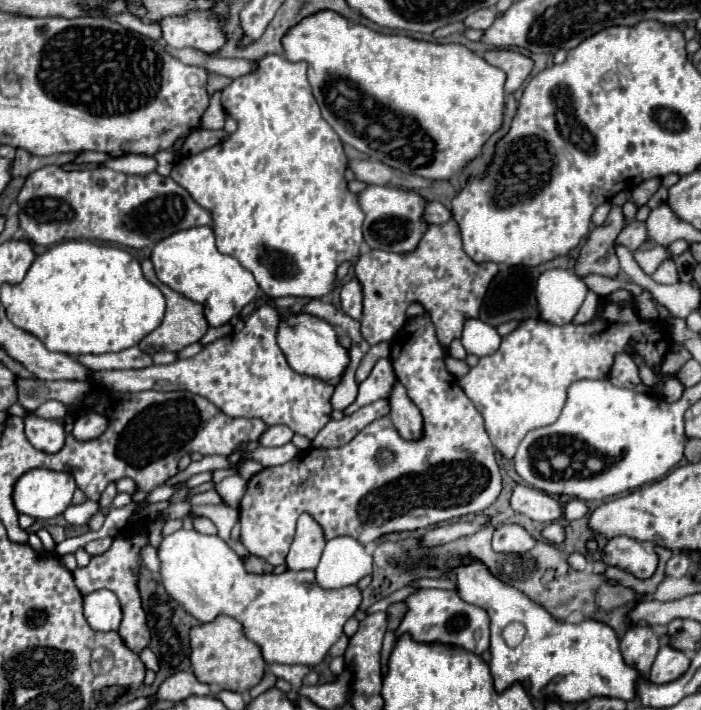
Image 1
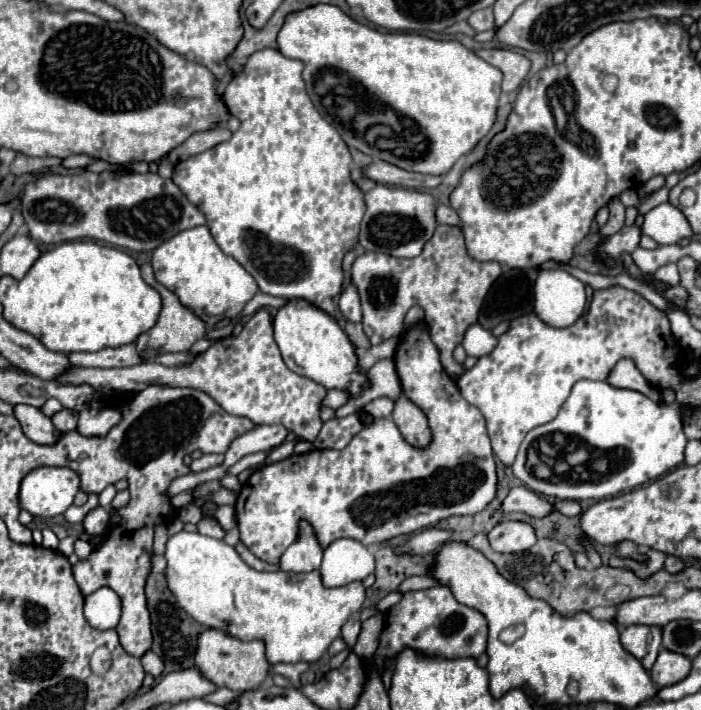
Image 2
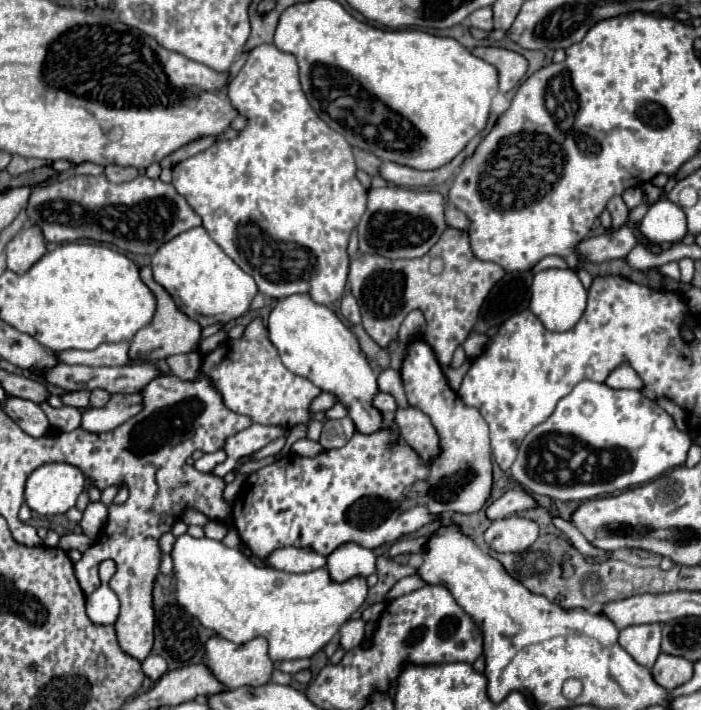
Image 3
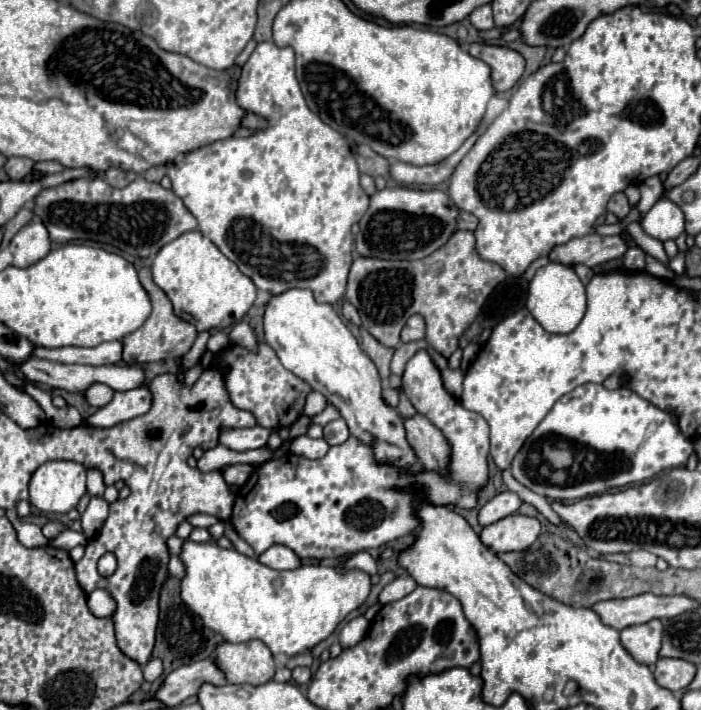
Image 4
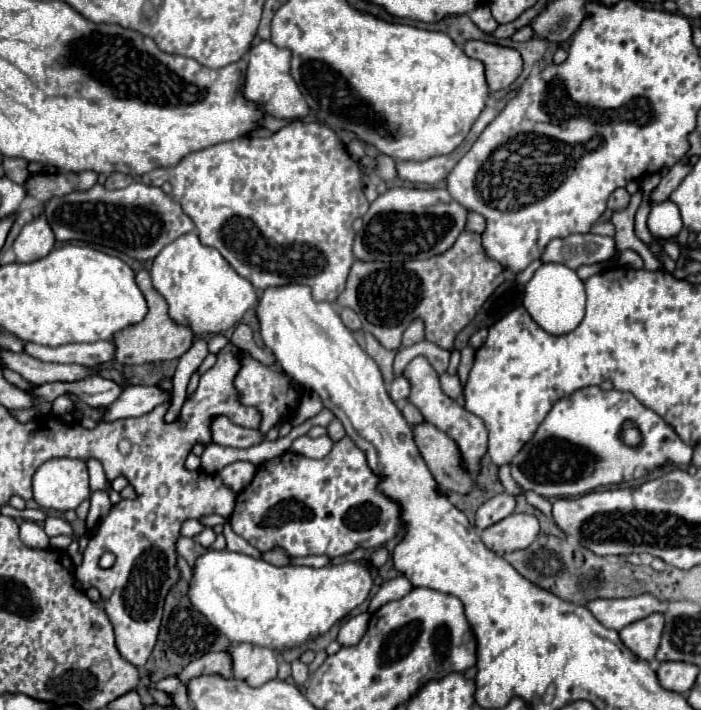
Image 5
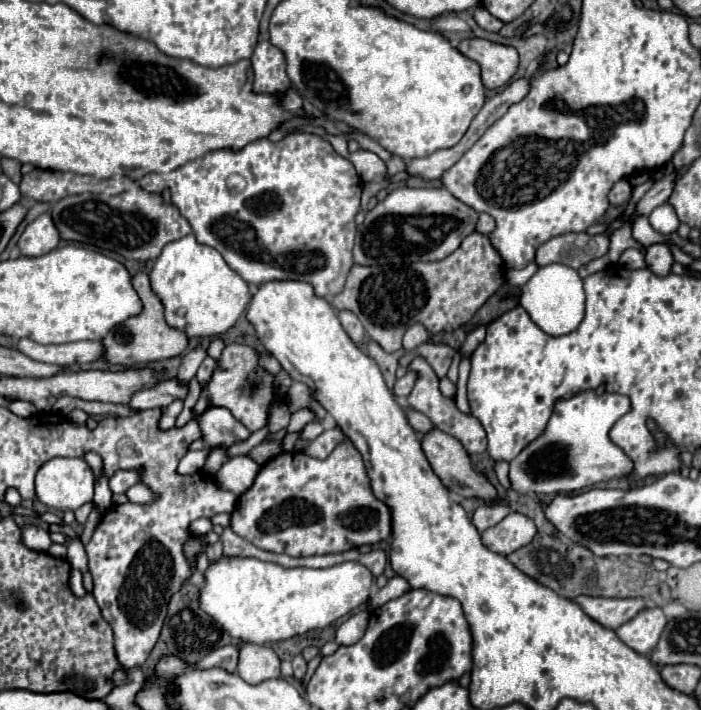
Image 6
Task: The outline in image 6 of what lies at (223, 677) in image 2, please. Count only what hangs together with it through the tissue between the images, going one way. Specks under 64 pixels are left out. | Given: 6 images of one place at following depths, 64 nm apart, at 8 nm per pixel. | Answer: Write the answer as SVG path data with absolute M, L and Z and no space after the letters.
M244 644L240 648L238 676L250 684L258 684L268 678L280 676L280 658L270 646Z

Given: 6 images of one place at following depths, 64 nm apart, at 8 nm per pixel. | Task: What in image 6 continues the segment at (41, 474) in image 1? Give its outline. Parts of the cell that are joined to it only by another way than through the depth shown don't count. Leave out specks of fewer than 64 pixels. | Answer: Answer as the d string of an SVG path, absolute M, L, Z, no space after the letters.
M52 458L36 474L36 498L48 508L76 510L94 498L94 472L82 458Z

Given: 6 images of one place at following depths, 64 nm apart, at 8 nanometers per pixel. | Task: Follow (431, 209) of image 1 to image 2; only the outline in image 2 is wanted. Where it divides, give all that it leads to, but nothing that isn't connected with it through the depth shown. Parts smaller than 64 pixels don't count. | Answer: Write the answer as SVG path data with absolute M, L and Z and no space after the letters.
M440 204L440 206L438 206L438 212L436 212L436 216L438 216L438 224L462 226L462 222L460 222L460 216L458 216L458 214L456 214L456 210L454 210L454 208L450 208L450 206L444 206L444 204Z

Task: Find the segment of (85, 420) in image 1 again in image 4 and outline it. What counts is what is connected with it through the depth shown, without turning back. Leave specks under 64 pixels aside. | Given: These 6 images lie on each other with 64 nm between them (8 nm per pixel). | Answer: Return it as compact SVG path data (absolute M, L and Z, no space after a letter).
M146 386L126 390L126 392L116 392L112 402L100 408L96 414L92 414L86 420L86 424L94 428L110 428L114 424L146 414L150 406L152 406L152 392Z

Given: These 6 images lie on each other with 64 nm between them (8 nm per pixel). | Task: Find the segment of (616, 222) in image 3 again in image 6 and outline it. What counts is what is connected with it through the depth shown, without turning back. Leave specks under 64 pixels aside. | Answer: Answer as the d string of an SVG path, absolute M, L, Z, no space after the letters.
M622 178L622 180L618 180L618 182L612 186L608 198L610 198L610 204L620 206L620 204L628 202L630 194L632 194L632 186L630 186L630 182L628 182L626 178Z

